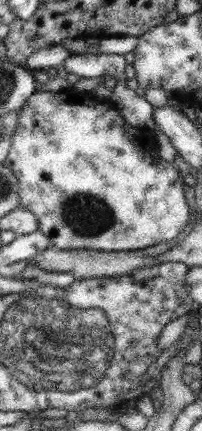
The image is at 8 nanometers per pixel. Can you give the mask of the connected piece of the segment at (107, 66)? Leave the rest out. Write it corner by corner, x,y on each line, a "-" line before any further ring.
78,54
62,61
63,68
68,72
75,71
78,77
96,78
108,75
116,81
125,80
124,58
113,54

